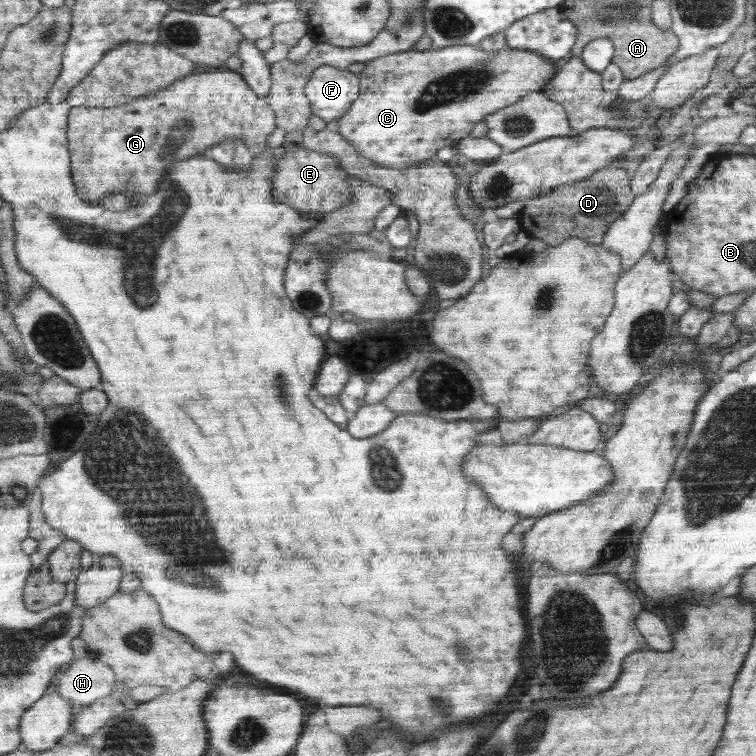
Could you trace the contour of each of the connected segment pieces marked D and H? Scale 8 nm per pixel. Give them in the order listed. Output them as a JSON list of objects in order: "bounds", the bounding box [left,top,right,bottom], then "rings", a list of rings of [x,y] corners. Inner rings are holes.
[{"bounds":[515,167,634,248],"rings":[[[606,167],[582,181],[556,186],[547,194],[528,199],[515,219],[520,222],[521,230],[548,243],[548,248],[572,237],[588,239],[592,245],[601,244],[610,226],[633,204],[634,194],[628,182],[630,178],[623,169]]]},{"bounds":[49,655,118,708],"rings":[[[89,655],[86,659],[74,659],[65,666],[54,678],[49,692],[56,690],[72,706],[82,708],[112,694],[115,684],[118,681],[114,672],[105,663]]]}]

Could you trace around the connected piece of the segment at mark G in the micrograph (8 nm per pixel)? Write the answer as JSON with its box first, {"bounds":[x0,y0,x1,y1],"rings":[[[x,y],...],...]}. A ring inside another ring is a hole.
{"bounds":[66,67,276,203],"rings":[[[226,67],[203,69],[184,76],[174,85],[124,106],[71,107],[66,136],[75,194],[89,203],[99,203],[114,193],[150,196],[159,190],[171,167],[191,156],[204,155],[222,140],[244,142],[253,158],[262,155],[266,149],[266,138],[276,128],[276,114],[268,99],[258,95],[240,73]]]}

